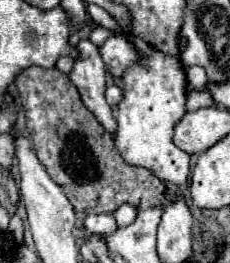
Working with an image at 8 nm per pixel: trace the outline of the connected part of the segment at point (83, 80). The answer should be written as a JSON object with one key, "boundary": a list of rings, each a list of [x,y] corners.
{"boundary":[[[83,38],[77,46],[77,50],[79,50],[79,56],[69,74],[69,80],[79,90],[83,104],[97,116],[97,120],[105,126],[105,130],[109,130],[113,134],[117,124],[113,120],[111,106],[105,102],[105,96],[103,96],[107,72],[105,72],[105,64],[101,60],[99,48]]]}

